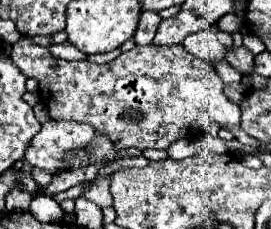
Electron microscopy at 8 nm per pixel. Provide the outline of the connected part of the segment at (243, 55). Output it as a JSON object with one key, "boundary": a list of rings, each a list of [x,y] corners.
{"boundary":[[[240,46],[240,48],[228,48],[228,54],[226,54],[226,60],[240,72],[240,74],[248,74],[254,66],[254,54],[246,48],[246,46]]]}

